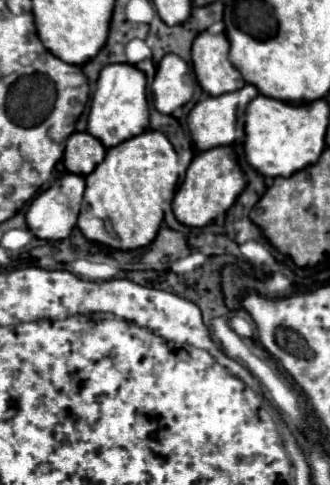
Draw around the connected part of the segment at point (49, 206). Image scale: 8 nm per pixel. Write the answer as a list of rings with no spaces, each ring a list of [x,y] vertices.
[[[66,173],[58,183],[54,183],[52,187],[48,187],[46,191],[42,191],[30,205],[28,213],[26,213],[26,223],[28,229],[38,237],[38,239],[66,239],[72,231],[72,227],[76,225],[78,219],[78,211],[80,211],[80,203],[82,203],[82,195],[84,195],[84,177],[74,177],[74,173]]]

